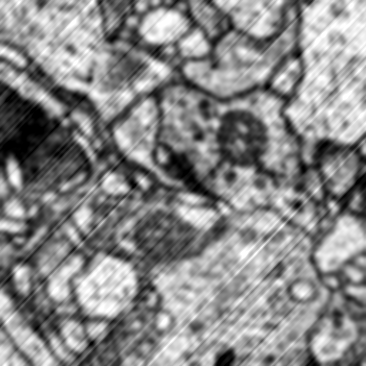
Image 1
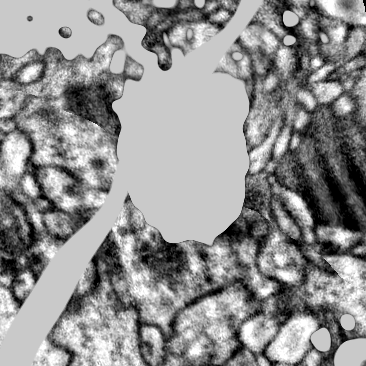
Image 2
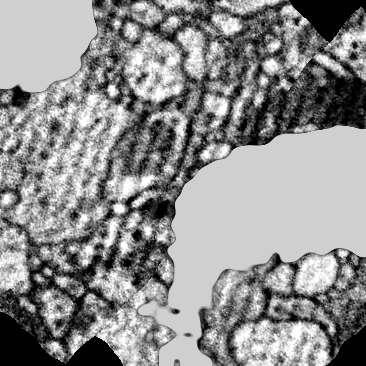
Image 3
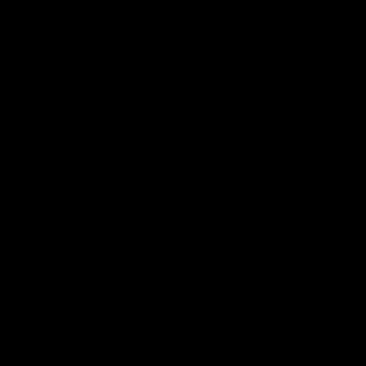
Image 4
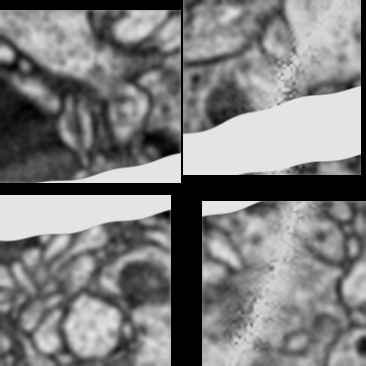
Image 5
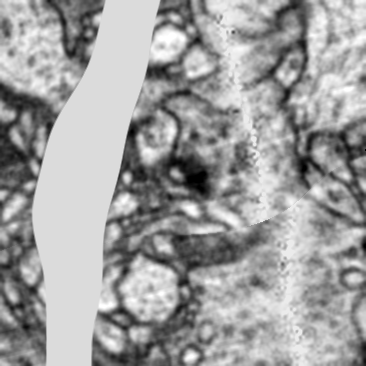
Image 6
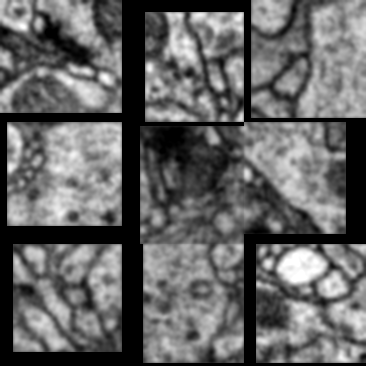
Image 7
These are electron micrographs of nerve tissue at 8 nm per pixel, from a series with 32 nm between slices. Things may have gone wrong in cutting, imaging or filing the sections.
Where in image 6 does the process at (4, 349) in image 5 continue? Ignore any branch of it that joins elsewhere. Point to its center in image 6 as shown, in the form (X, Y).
(12, 293)

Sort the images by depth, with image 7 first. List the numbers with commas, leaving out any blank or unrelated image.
7, 3, 1, 6, 5, 2

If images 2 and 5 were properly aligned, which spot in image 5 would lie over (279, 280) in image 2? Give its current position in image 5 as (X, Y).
(135, 85)

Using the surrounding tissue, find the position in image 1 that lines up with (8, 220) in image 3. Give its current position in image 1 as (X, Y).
(316, 276)

